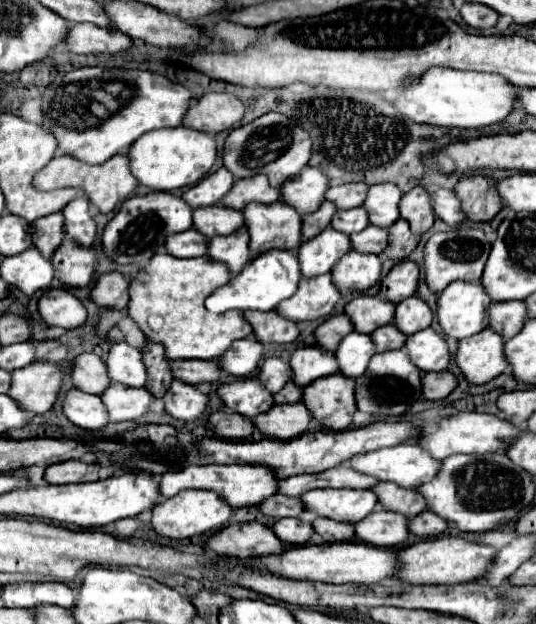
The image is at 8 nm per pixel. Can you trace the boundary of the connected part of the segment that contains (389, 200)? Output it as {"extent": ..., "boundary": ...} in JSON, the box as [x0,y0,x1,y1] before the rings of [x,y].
{"extent":[365,183,403,227],"boundary":[[[379,183],[369,189],[365,209],[369,211],[369,223],[377,227],[391,227],[399,219],[399,201],[403,191],[395,183]]]}

